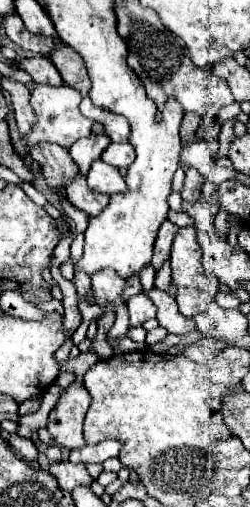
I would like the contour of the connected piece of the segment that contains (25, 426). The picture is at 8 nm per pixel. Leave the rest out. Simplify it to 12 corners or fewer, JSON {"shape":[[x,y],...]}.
{"shape":[[52,409],[20,416],[16,433],[31,439],[33,432],[46,425]]}

